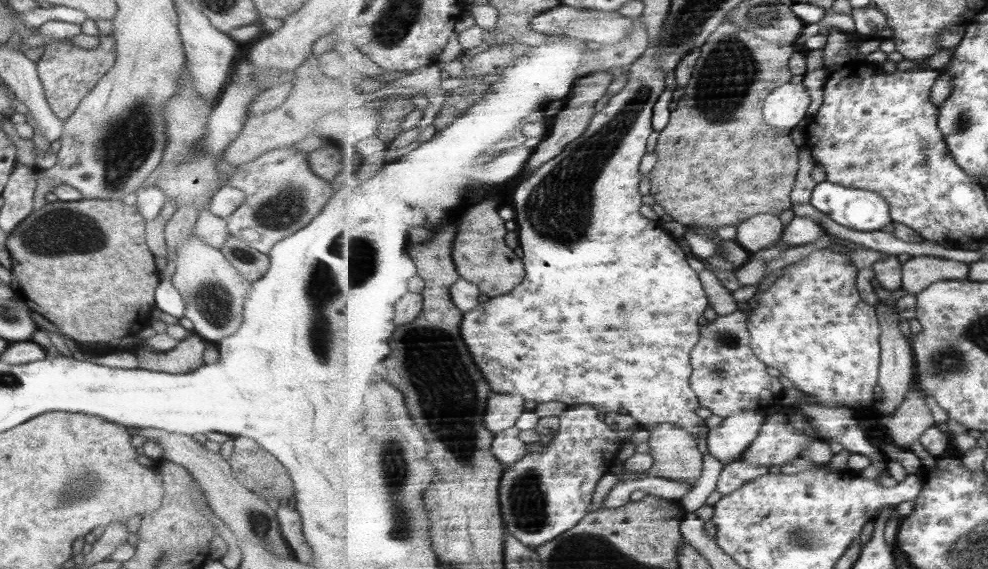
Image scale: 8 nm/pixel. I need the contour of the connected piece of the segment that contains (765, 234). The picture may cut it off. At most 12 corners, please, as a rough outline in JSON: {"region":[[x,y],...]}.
{"region":[[776,215],[738,226],[737,241],[752,253],[772,248],[785,234]]}

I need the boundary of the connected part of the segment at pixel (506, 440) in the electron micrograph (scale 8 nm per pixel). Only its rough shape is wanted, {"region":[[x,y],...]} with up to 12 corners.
{"region":[[516,425],[496,435],[493,449],[506,466],[531,453]]}

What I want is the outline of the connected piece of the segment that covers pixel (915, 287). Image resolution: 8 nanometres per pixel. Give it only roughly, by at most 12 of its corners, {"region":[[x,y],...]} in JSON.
{"region":[[945,256],[904,265],[903,288],[919,296],[932,284],[969,278],[970,265]]}

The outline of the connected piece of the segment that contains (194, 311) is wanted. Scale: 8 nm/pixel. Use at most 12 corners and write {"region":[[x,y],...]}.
{"region":[[190,232],[171,279],[192,332],[234,334],[252,282]]}

